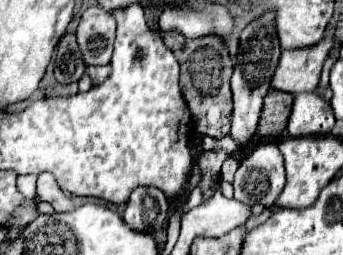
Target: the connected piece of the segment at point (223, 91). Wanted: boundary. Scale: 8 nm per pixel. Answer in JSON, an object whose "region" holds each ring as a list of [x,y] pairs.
{"region":[[[168,32],[164,34],[164,44],[176,54],[180,62],[180,88],[190,106],[196,130],[212,138],[226,136],[230,132],[230,76],[234,64],[224,42],[218,36],[204,36],[184,42],[182,34]]]}

